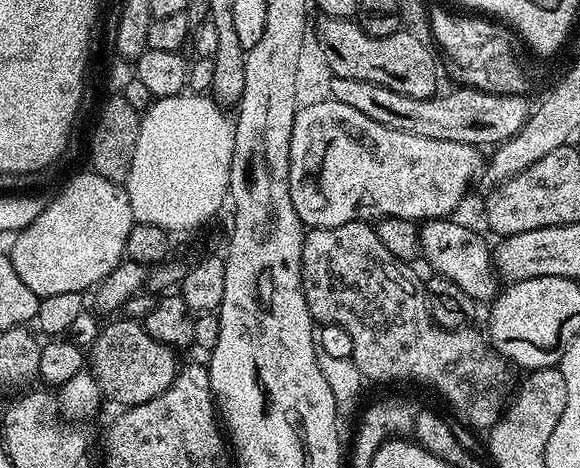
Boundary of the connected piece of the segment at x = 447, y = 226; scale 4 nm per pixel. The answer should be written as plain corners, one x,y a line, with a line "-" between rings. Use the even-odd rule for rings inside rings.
435,219
425,222
418,230
418,248
421,260
426,260
439,277
458,284
475,303
493,302
500,292
500,278
494,268
491,246
474,229
461,225
455,219

